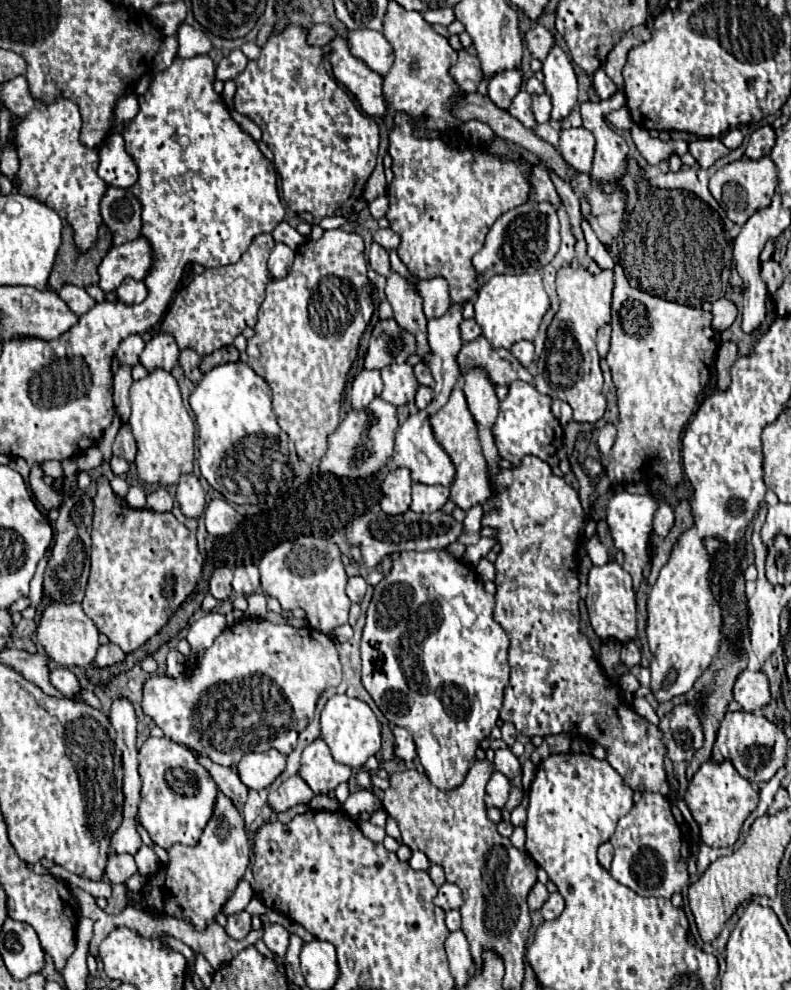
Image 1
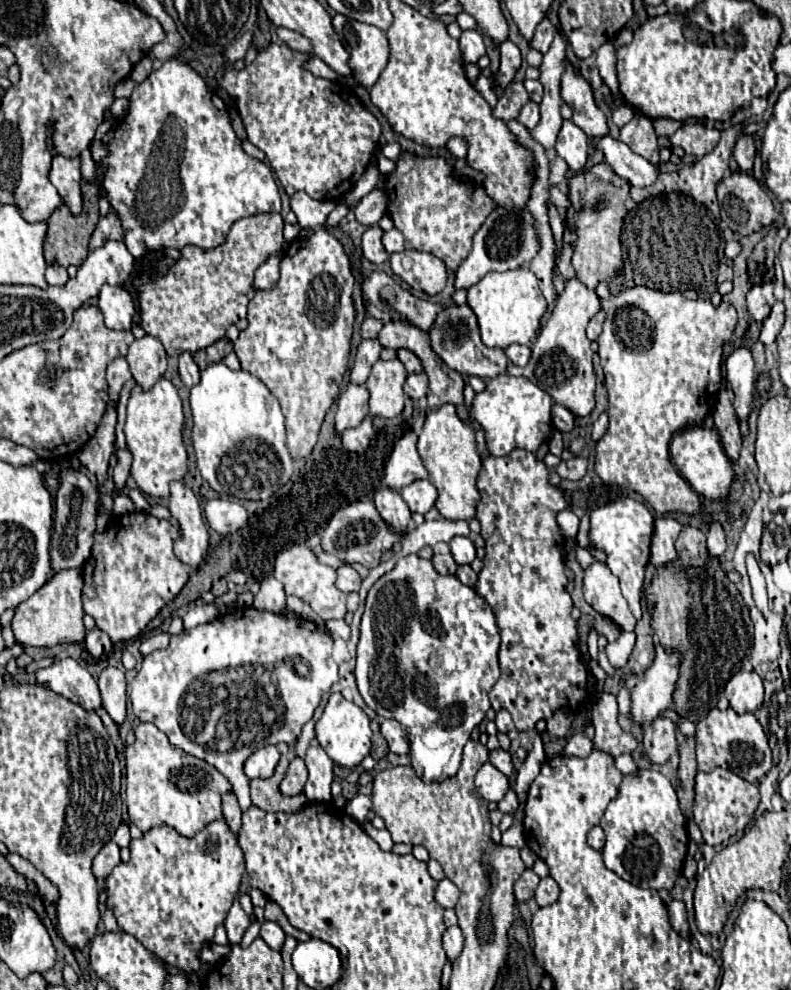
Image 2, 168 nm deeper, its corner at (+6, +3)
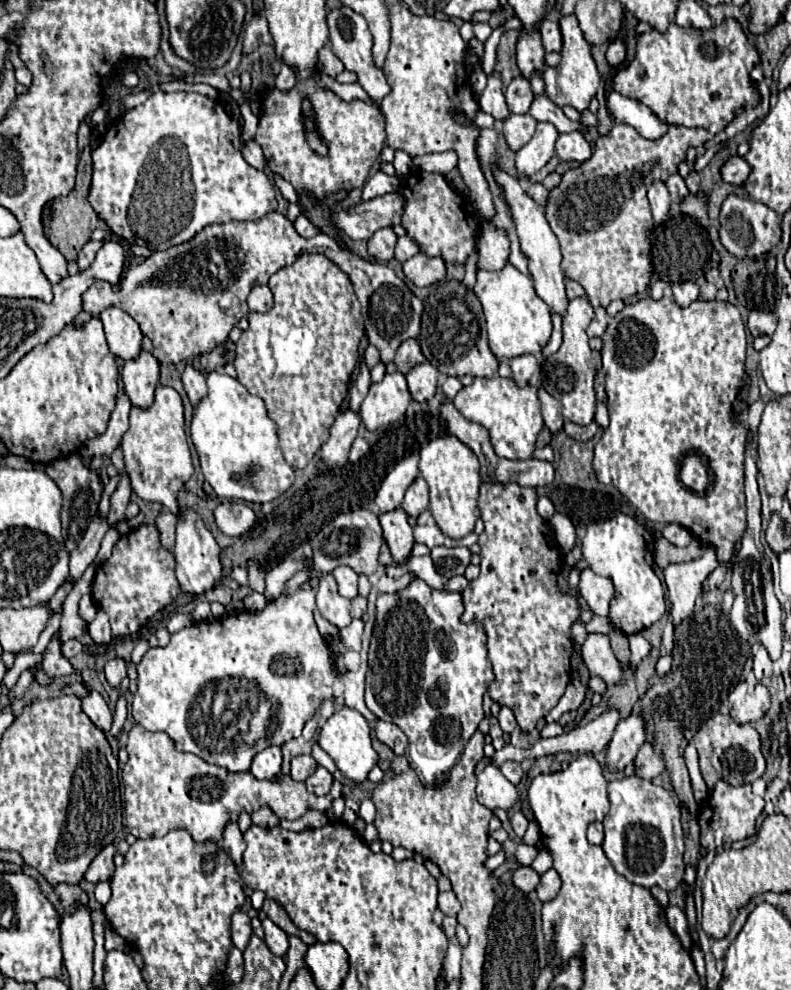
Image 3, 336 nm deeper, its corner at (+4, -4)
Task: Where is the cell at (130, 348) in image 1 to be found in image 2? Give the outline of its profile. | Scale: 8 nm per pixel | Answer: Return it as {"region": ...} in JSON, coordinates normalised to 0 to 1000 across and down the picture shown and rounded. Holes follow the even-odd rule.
{"region":[[[148,361],[138,367],[135,371],[135,387],[138,387],[138,401],[143,401],[143,405],[150,403],[150,395],[155,391],[155,387],[166,383],[166,375],[163,375],[163,367],[158,361]]]}

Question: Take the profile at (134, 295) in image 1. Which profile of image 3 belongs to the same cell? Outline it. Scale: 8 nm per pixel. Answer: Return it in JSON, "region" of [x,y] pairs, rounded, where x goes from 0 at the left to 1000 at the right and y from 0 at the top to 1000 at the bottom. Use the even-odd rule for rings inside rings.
{"region":[[[135,311],[125,317],[125,321],[133,329],[138,354],[153,364],[171,364],[178,356],[181,341],[173,325],[150,311]]]}

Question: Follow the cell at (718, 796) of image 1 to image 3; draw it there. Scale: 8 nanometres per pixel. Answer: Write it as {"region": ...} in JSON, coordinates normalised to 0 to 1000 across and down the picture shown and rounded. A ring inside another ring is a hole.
{"region":[[[909,788],[909,792],[896,802],[891,816],[881,824],[884,834],[886,834],[886,855],[894,861],[905,861],[905,857],[909,855],[919,855],[919,853],[927,853],[929,848],[952,844],[954,830],[957,830],[957,824],[965,820],[965,814],[967,814],[967,808],[962,804],[952,804],[949,792],[939,792],[939,794],[929,796],[914,788]]]}

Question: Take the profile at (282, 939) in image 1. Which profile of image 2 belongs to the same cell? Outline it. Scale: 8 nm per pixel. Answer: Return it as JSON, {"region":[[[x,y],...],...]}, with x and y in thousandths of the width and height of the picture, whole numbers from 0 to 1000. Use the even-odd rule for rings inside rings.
{"region":[[[335,930],[335,932],[330,934],[327,946],[330,946],[343,959],[348,959],[348,961],[355,961],[358,951],[360,951],[358,938],[355,938],[350,932],[343,932],[343,930]]]}

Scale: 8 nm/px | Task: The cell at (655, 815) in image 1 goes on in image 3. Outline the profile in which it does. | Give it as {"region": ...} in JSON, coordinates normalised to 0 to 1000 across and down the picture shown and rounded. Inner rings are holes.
{"region":[[[805,784],[770,790],[767,800],[772,818],[762,826],[765,848],[760,857],[775,871],[777,879],[813,897],[836,895],[843,901],[853,899],[863,891],[866,871],[861,818],[848,800],[820,788],[808,788]]]}

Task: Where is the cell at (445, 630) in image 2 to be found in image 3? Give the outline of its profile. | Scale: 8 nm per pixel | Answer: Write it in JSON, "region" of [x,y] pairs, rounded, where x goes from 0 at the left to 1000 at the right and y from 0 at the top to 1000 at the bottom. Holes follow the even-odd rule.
{"region":[[[522,584],[522,588],[502,600],[482,600],[477,604],[477,628],[466,655],[461,711],[477,725],[494,727],[515,743],[517,754],[512,766],[536,793],[565,786],[568,778],[580,768],[588,749],[598,743],[613,723],[611,701],[623,683],[613,642],[606,630],[583,630],[583,620],[585,604],[580,598],[547,596],[530,584]]]}

